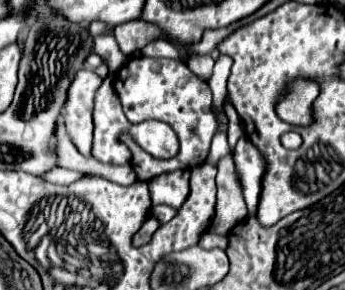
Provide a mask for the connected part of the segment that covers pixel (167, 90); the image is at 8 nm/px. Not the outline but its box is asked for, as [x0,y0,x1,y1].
[114,57,218,181]

